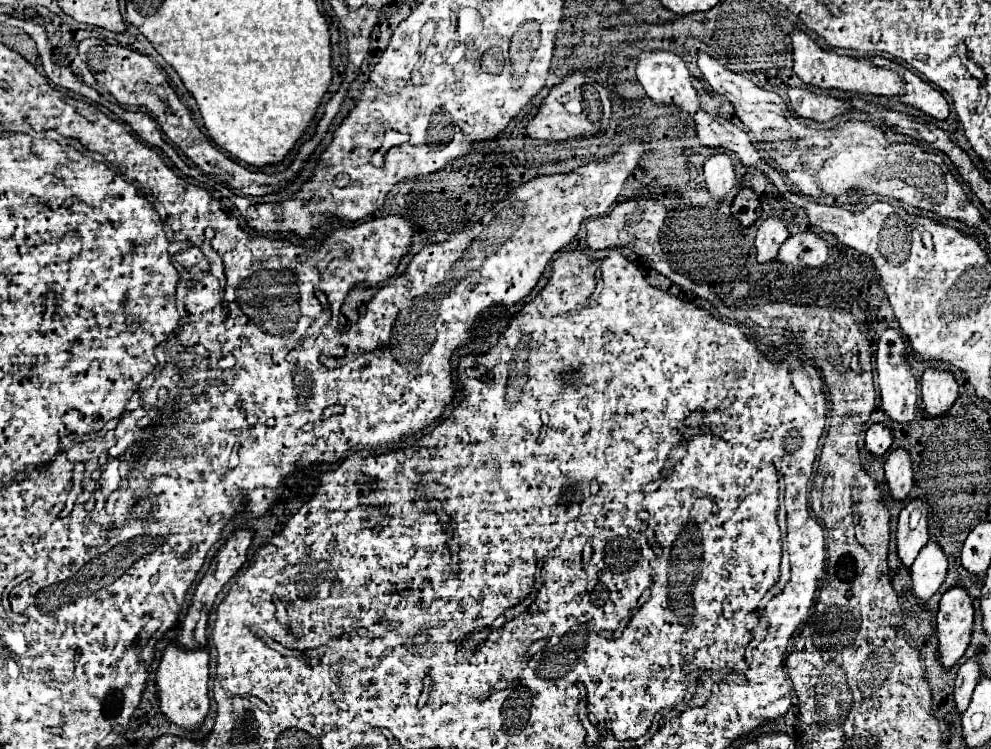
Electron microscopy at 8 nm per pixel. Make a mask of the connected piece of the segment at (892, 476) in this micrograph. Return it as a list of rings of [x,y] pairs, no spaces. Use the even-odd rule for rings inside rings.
[[[904,448],[890,452],[890,456],[886,458],[886,464],[884,464],[884,470],[886,470],[886,484],[890,490],[890,496],[896,502],[904,500],[914,484],[912,482],[912,464],[910,464],[908,452]]]

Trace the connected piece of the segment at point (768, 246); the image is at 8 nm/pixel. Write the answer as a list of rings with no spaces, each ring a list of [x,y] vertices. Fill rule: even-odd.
[[[776,216],[766,218],[756,234],[756,260],[760,264],[774,262],[786,238],[788,238],[788,230],[786,230],[784,220]]]

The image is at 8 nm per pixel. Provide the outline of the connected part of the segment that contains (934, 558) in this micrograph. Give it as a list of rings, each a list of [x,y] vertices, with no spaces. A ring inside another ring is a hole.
[[[928,542],[910,568],[912,594],[918,598],[918,606],[926,606],[938,592],[946,578],[948,558],[936,542]]]

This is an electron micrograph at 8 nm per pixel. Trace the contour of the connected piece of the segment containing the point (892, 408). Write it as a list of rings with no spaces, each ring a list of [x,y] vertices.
[[[888,328],[878,342],[876,352],[876,368],[878,368],[878,386],[880,386],[880,408],[890,416],[890,420],[900,424],[910,424],[916,416],[918,408],[918,396],[916,396],[916,380],[906,364],[906,342],[898,334],[898,330]]]

